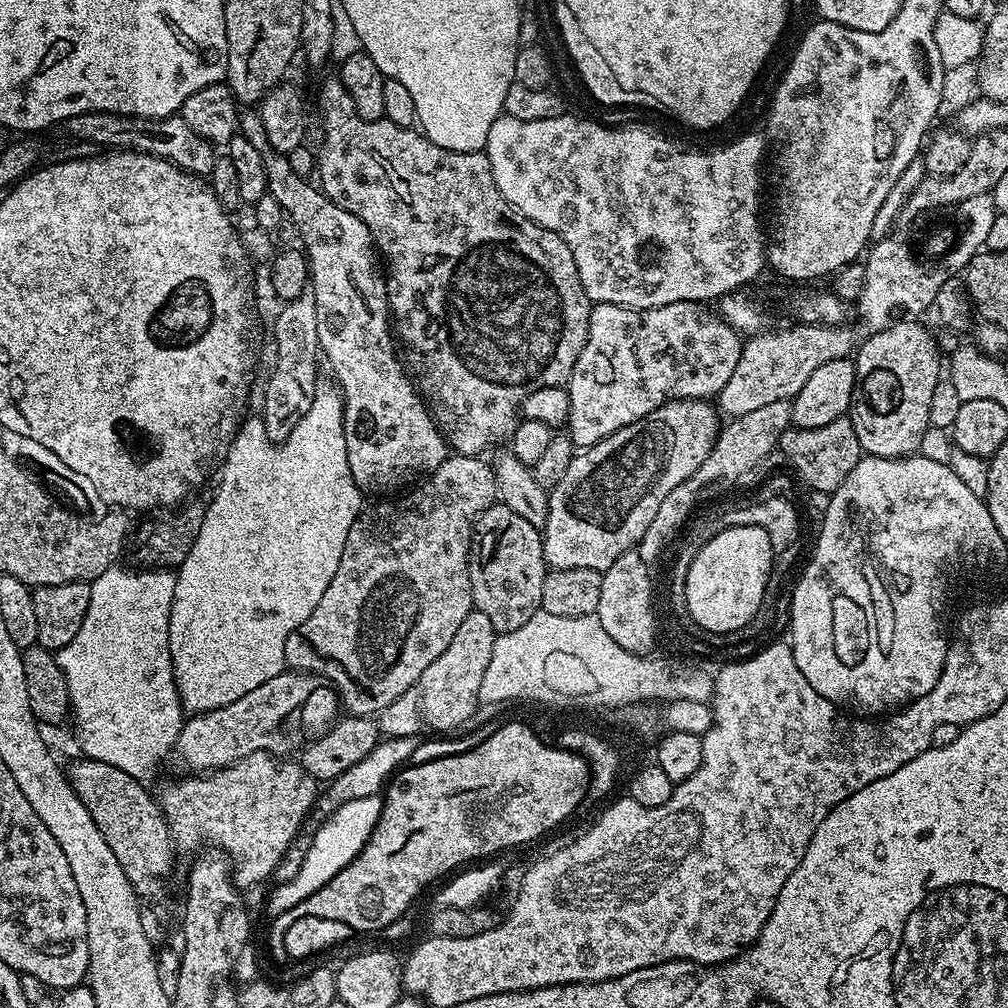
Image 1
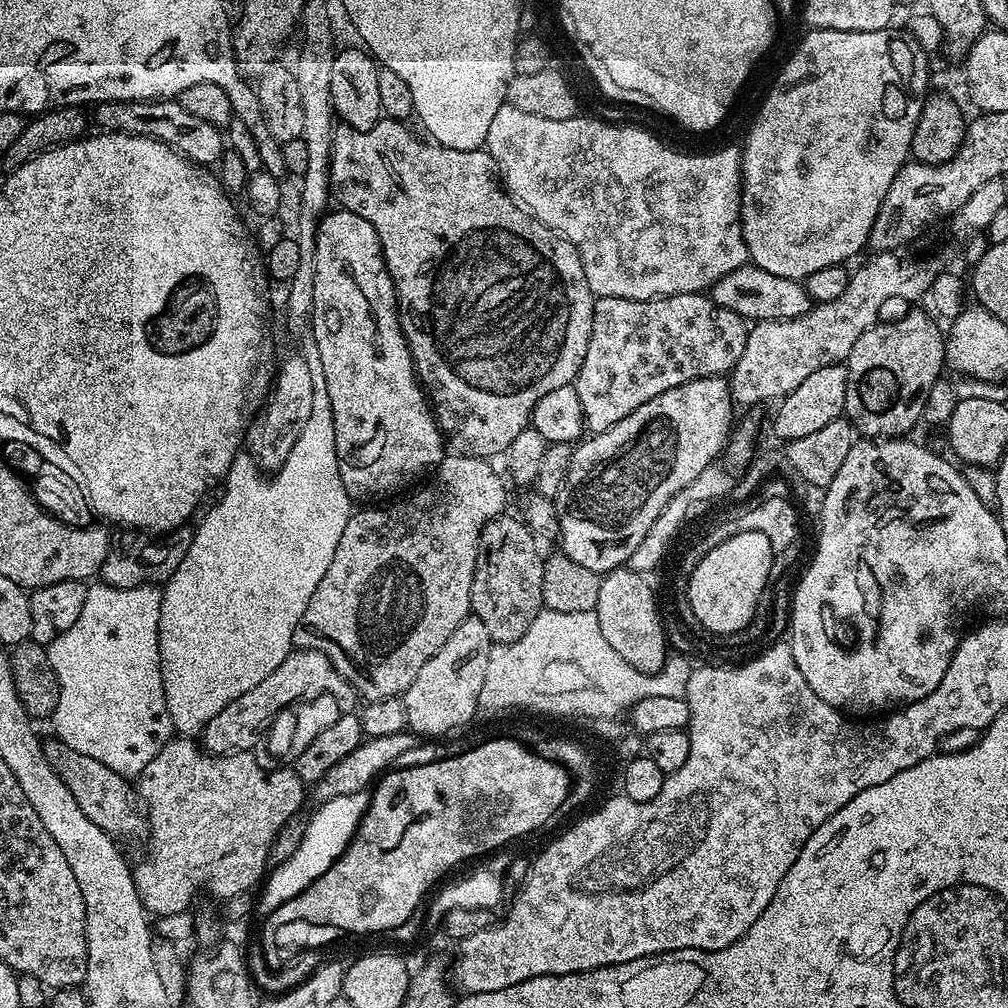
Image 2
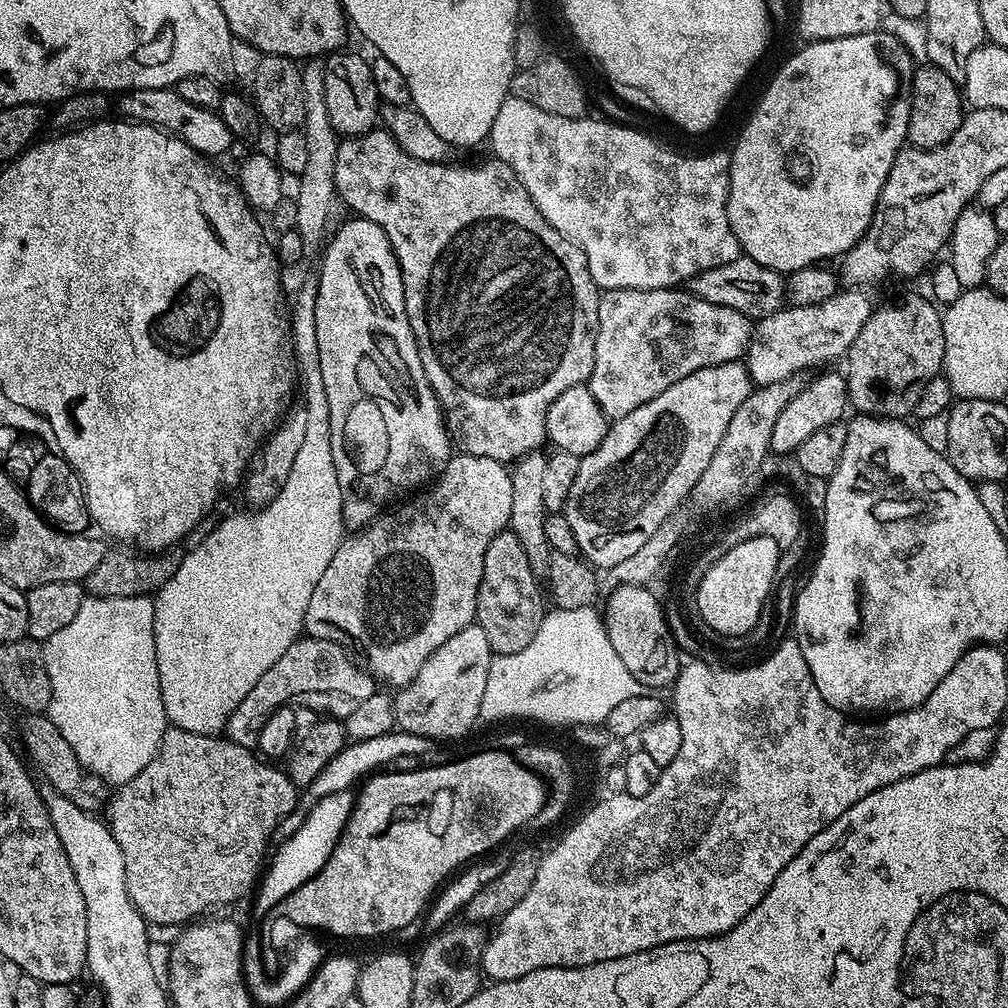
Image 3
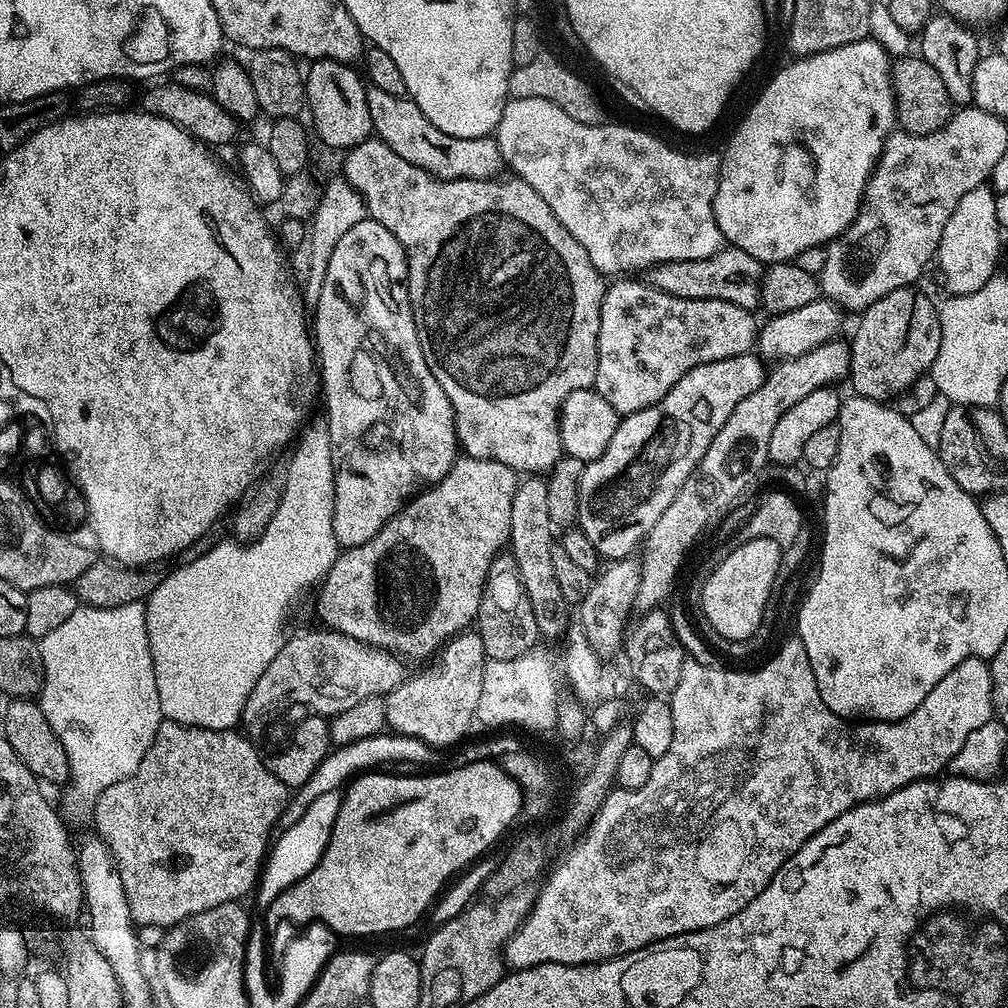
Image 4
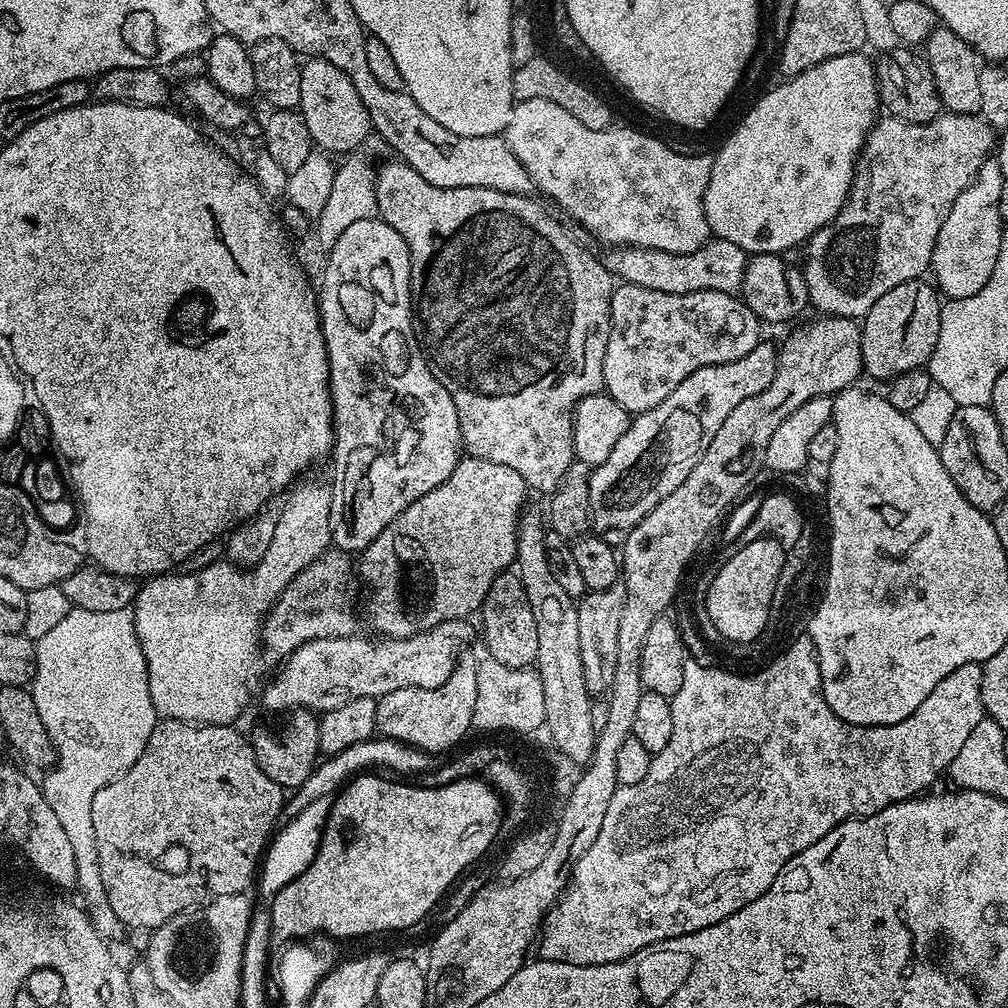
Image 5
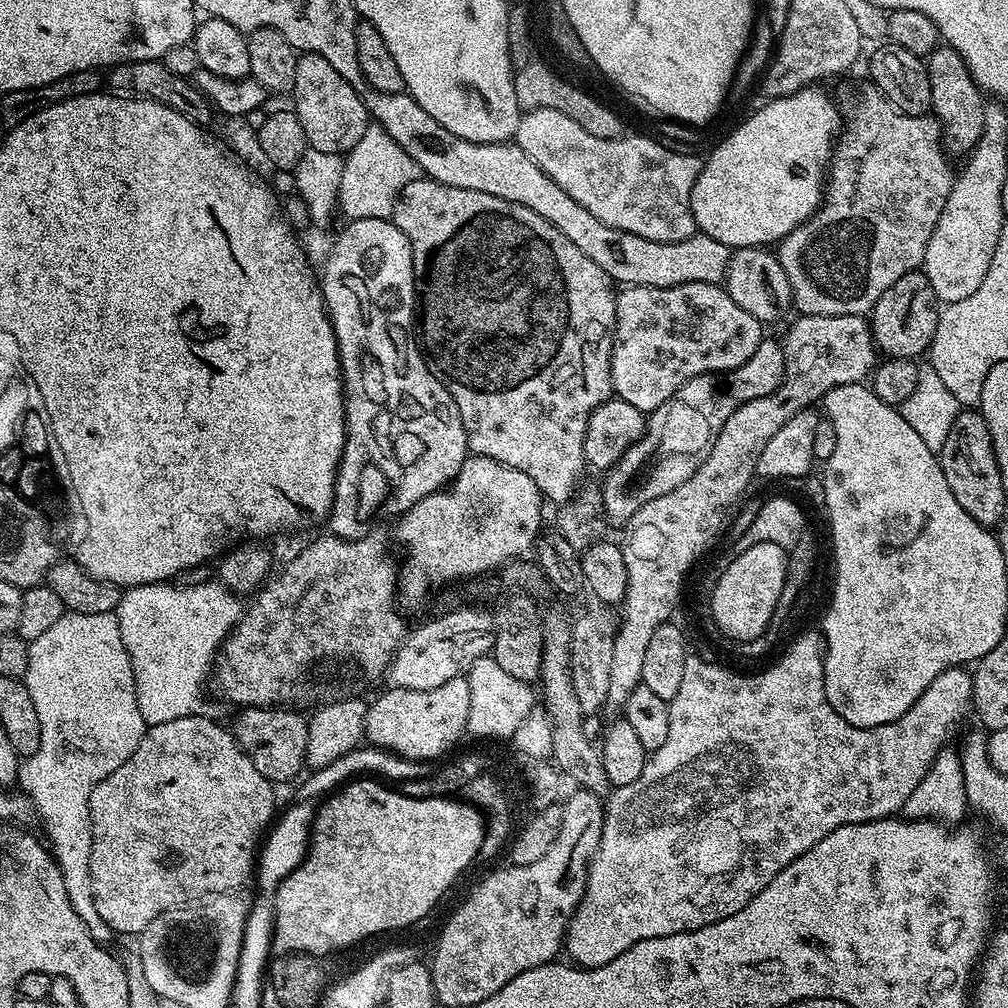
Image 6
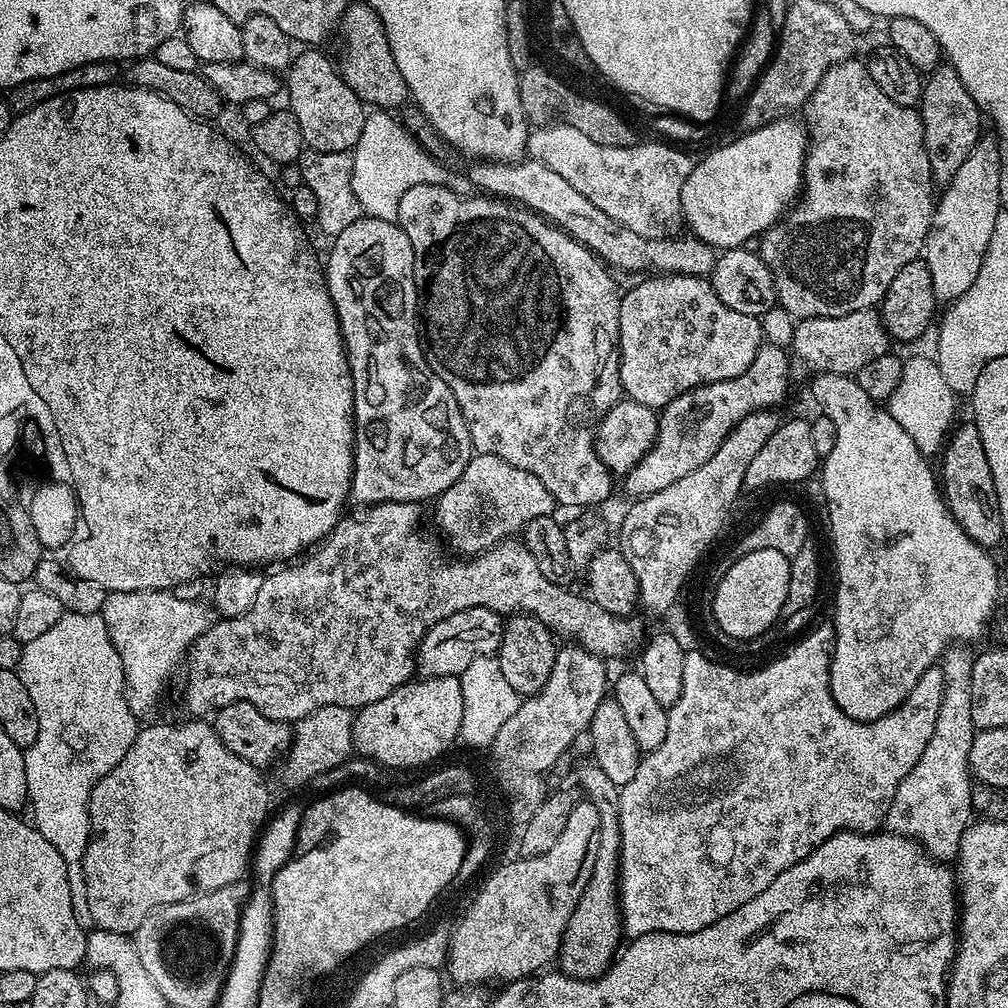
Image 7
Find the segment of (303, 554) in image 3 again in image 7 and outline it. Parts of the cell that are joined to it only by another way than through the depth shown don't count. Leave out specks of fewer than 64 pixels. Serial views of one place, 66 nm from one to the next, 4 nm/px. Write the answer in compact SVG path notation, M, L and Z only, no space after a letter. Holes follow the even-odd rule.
M138 590L110 592L104 598L100 615L104 617L106 630L110 630L110 642L114 642L114 650L118 650L122 662L126 706L130 706L138 718L151 714L168 684L168 675L179 664L181 667L193 642L214 623L207 603L199 604L176 595L180 594L172 590Z

